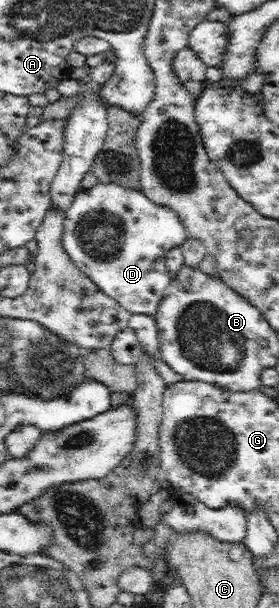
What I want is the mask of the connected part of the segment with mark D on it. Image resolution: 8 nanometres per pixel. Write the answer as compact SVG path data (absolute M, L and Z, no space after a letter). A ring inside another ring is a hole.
M98 183L89 189L81 189L65 211L62 233L63 248L80 271L131 315L148 316L155 316L172 283L165 262L166 253L176 245L181 246L187 237L187 228L166 204L154 203L140 190L126 189L116 183Z

